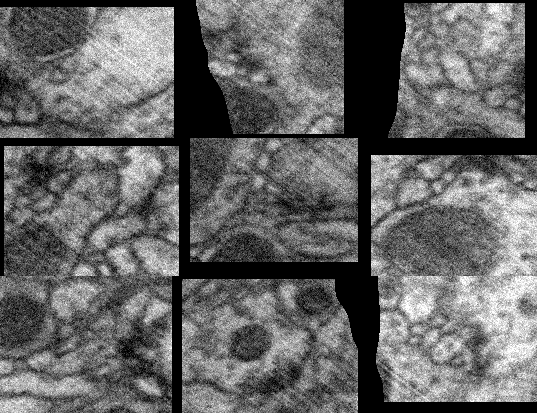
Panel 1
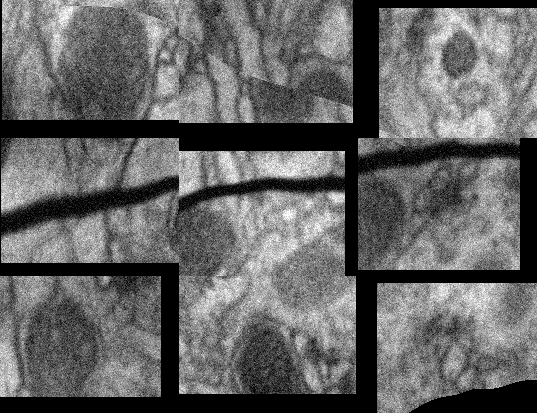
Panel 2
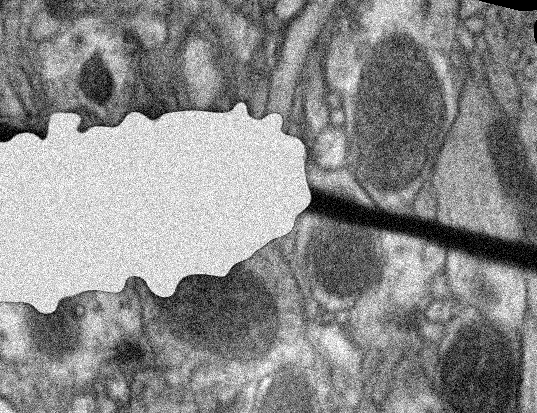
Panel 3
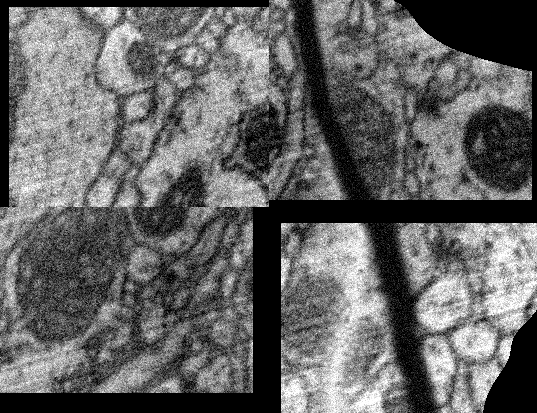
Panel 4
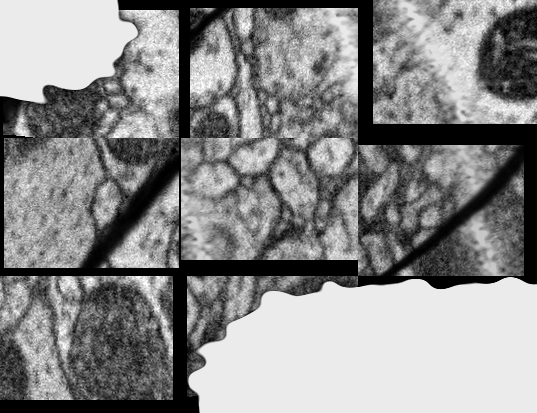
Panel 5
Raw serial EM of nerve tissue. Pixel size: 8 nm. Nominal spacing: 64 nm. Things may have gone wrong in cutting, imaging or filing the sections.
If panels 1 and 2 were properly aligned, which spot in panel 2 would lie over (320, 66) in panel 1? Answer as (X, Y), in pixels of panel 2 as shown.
(299, 280)

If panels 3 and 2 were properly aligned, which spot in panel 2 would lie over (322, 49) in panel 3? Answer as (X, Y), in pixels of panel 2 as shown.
(210, 14)

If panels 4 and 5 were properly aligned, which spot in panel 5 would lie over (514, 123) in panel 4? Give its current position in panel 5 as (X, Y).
(527, 82)

